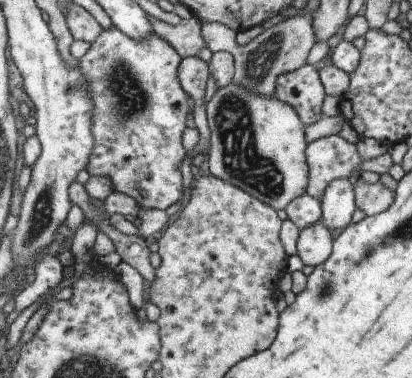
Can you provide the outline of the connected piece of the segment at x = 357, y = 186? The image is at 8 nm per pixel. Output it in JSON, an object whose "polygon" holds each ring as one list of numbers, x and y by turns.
{"polygon":[[356,179,353,182,352,191,354,203,365,216,371,216,385,211,391,204,394,192,384,188,379,181,373,184,362,182]]}

